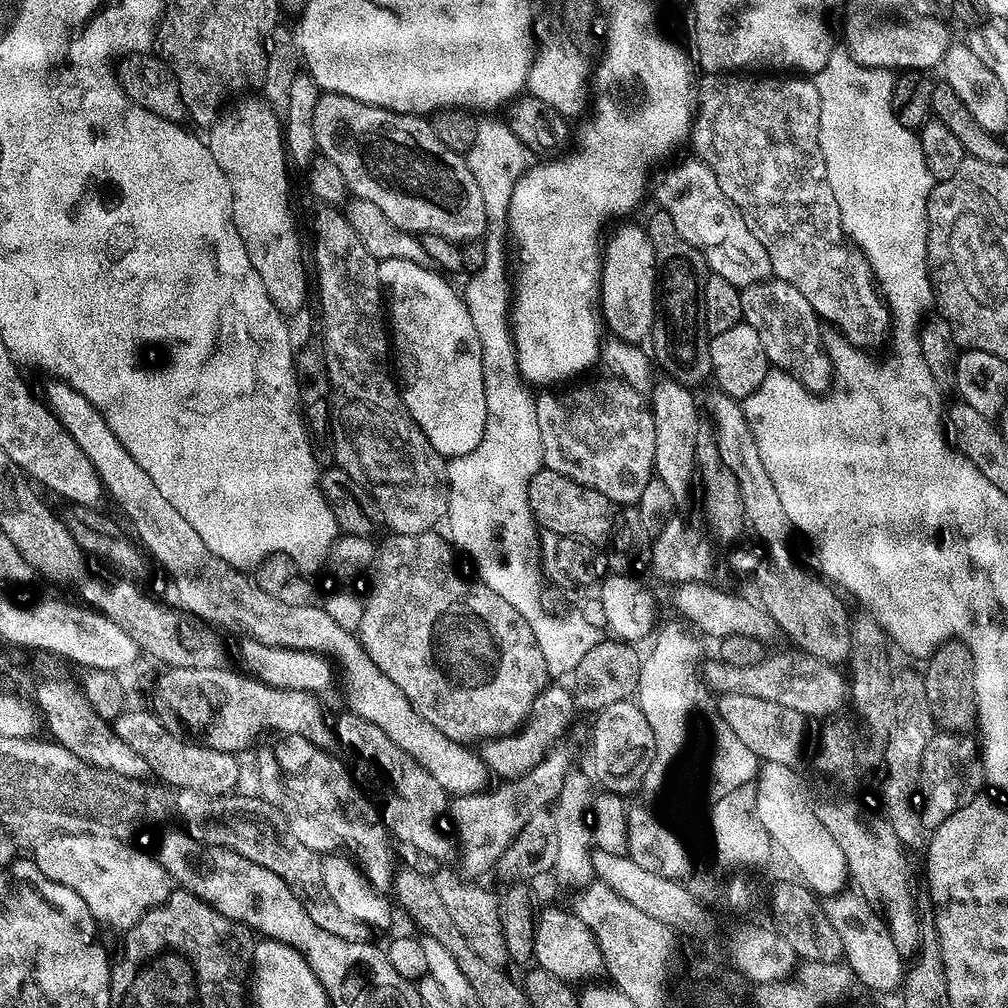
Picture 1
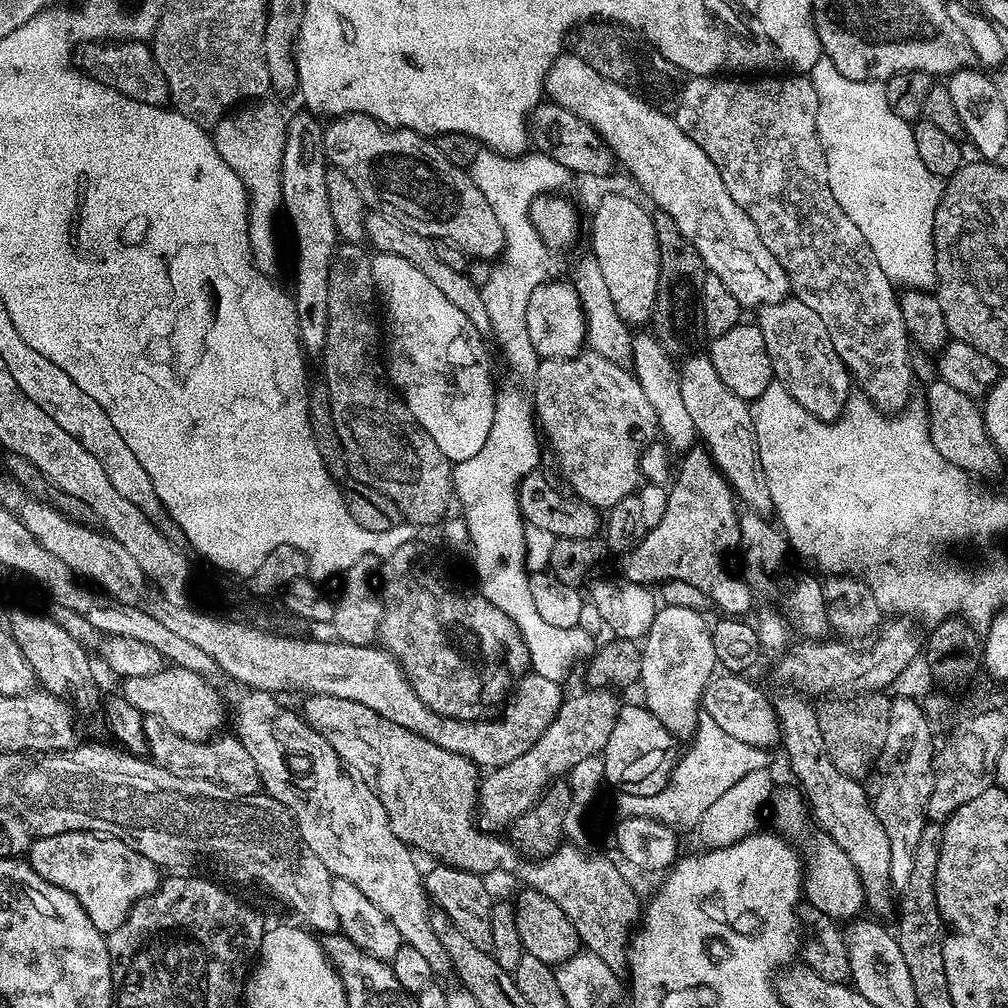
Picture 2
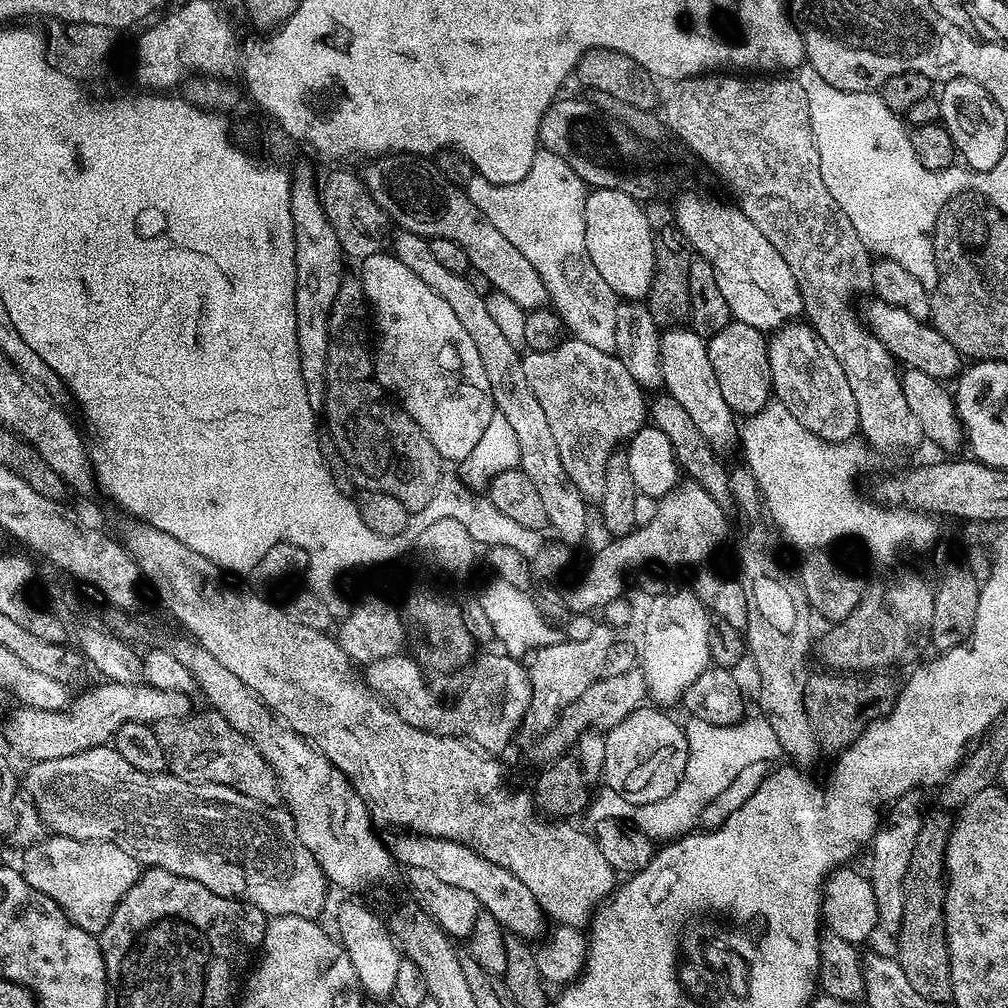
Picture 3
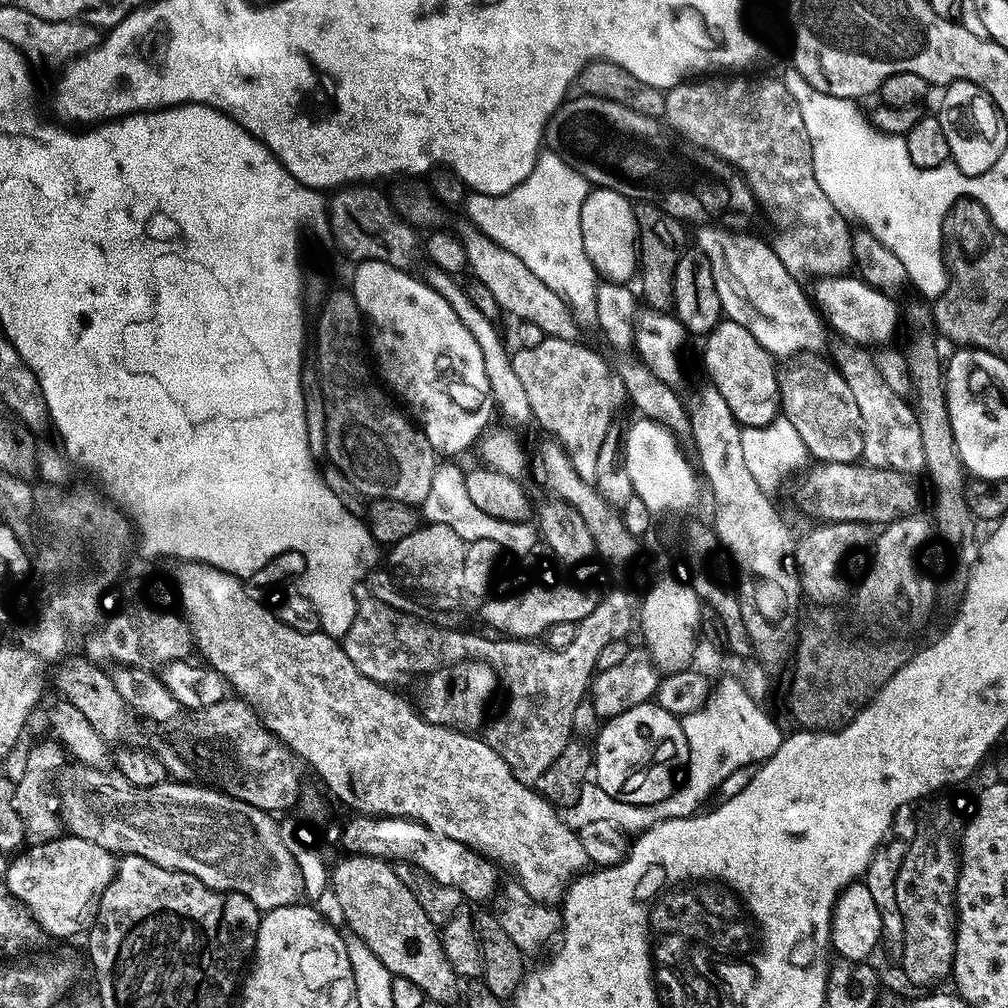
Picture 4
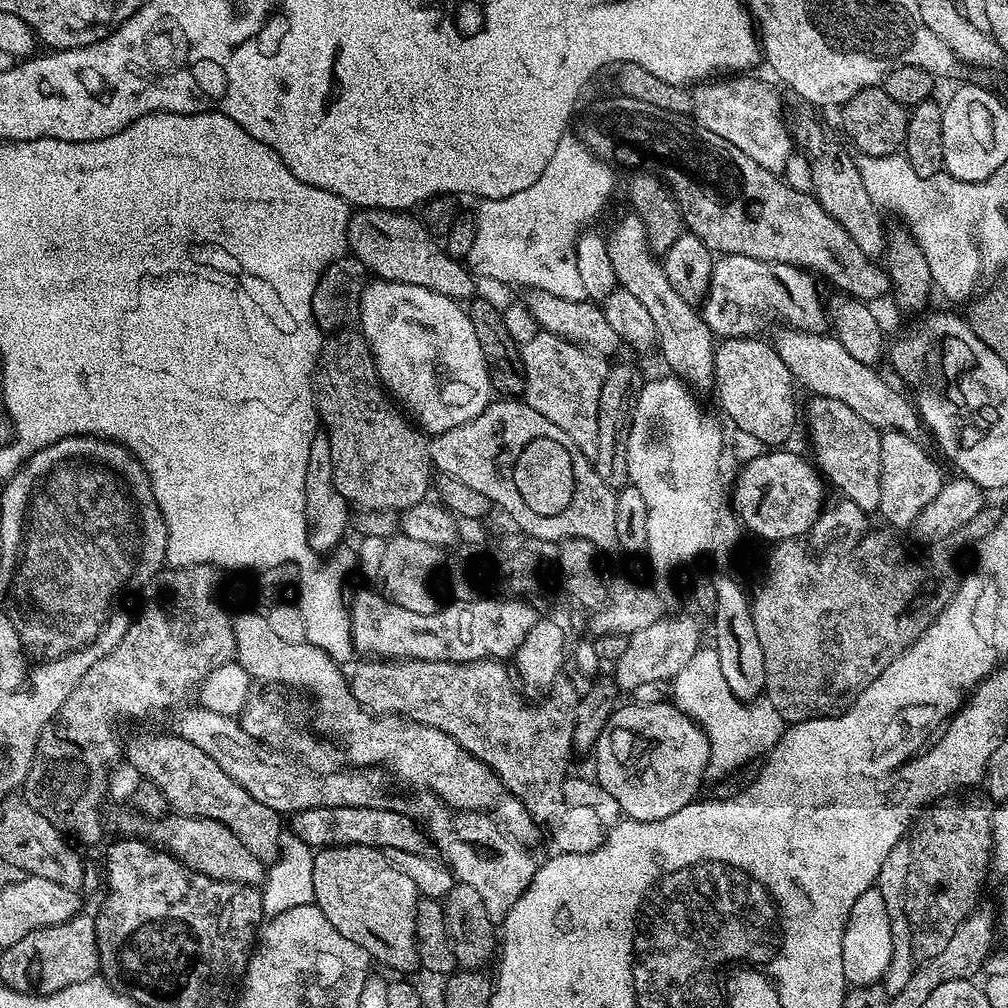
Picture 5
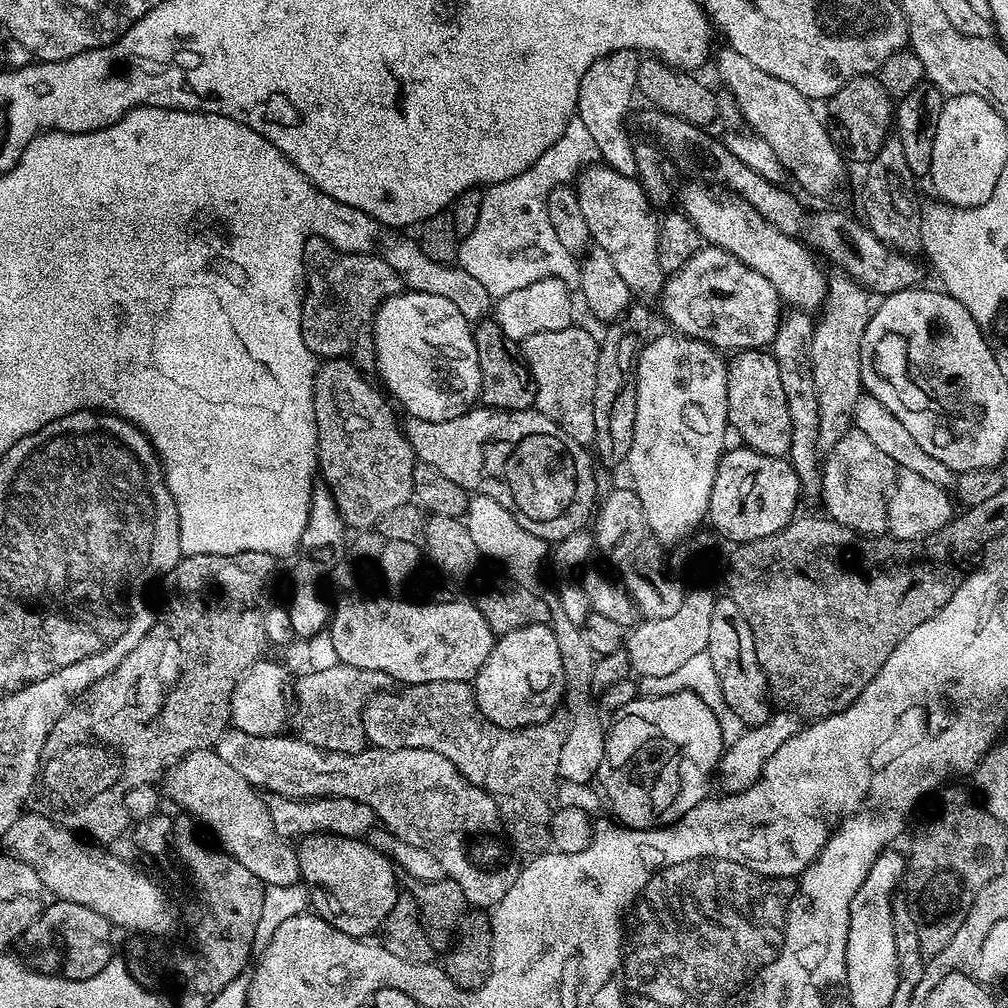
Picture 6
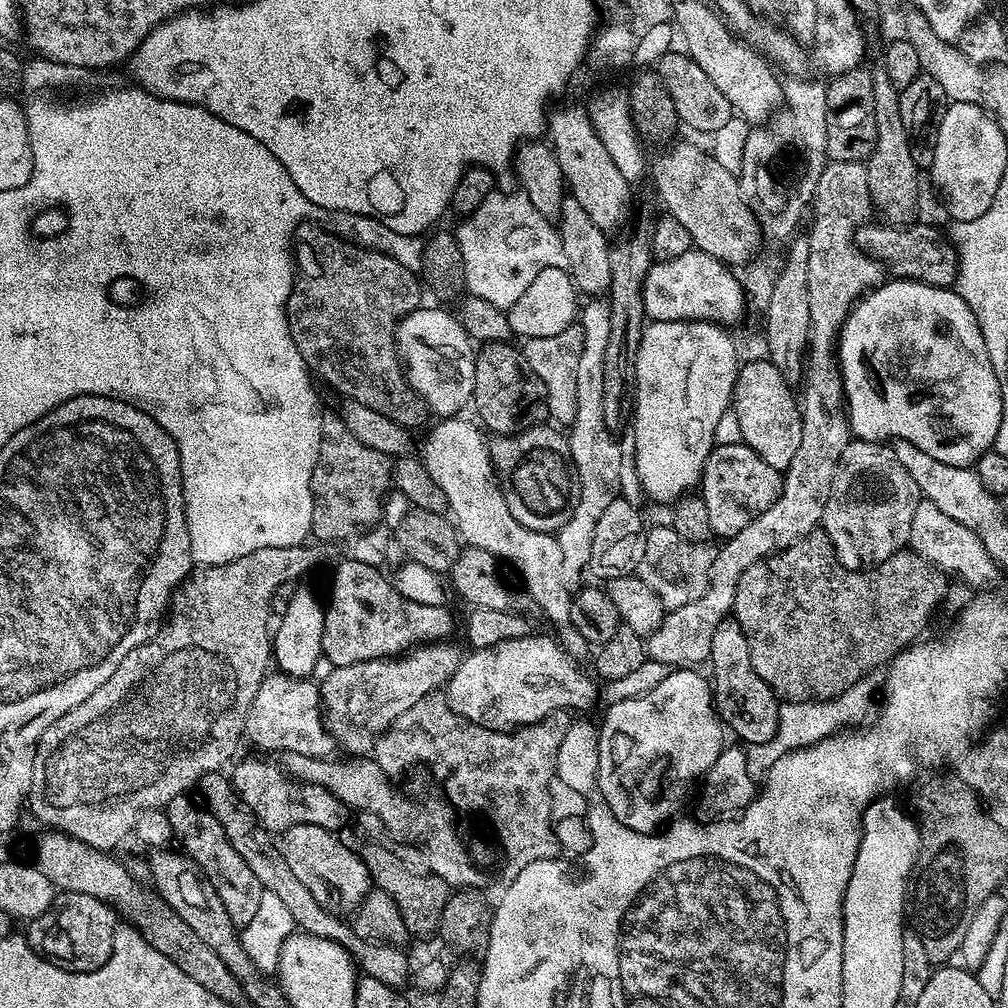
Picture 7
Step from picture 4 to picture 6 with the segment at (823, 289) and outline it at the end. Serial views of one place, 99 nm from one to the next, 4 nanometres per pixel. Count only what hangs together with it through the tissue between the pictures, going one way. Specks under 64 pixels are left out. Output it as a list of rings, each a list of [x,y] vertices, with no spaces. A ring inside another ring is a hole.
[[[702,246],[678,271],[671,273],[664,281],[658,303],[664,311],[669,322],[673,324],[675,331],[681,336],[689,336],[691,340],[701,340],[711,344],[717,350],[732,348],[731,350],[743,350],[745,348],[763,349],[771,345],[772,339],[780,328],[782,319],[782,301],[778,290],[758,270],[752,270],[734,254],[730,254],[721,248]]]

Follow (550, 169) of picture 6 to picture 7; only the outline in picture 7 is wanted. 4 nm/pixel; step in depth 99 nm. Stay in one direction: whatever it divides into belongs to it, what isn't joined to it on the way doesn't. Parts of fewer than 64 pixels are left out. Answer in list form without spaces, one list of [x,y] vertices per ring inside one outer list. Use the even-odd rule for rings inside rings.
[[[483,201],[473,213],[459,221],[460,229],[455,229],[454,235],[458,242],[458,250],[462,250],[462,262],[471,269],[475,260],[484,264],[488,272],[493,272],[493,284],[484,280],[476,280],[476,272],[468,271],[466,282],[467,291],[479,300],[490,302],[490,306],[498,306],[505,310],[512,307],[530,282],[542,270],[547,268],[564,268],[568,264],[566,254],[562,250],[559,231],[554,227],[553,221],[548,220],[530,205],[530,212],[522,218],[502,218],[502,210],[496,210]],[[500,214],[500,216],[498,216]],[[473,228],[476,236],[471,236],[468,231]]]

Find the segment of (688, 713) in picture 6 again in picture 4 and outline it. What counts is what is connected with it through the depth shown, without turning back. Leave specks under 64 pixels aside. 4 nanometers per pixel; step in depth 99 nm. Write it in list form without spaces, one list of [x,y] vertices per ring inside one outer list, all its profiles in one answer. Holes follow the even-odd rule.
[[[655,702],[634,706],[622,714],[618,714],[617,716],[607,719],[599,731],[596,732],[594,736],[594,783],[602,790],[606,790],[606,794],[610,794],[611,796],[613,794],[624,794],[623,798],[620,799],[624,803],[650,804],[650,798],[656,798],[656,796],[658,796],[658,802],[662,802],[664,800],[662,798],[662,792],[664,792],[666,788],[662,788],[662,790],[654,790],[654,788],[640,788],[640,786],[650,786],[650,784],[640,784],[640,782],[642,782],[642,778],[644,778],[644,774],[638,774],[638,770],[642,770],[642,768],[646,766],[646,762],[650,762],[650,760],[654,758],[654,754],[656,754],[656,758],[658,758],[658,760],[662,760],[662,758],[666,758],[670,752],[674,754],[674,758],[676,758],[676,752],[678,752],[678,754],[680,754],[680,752],[688,752],[686,734],[683,733],[681,717],[675,716],[673,713],[668,713],[666,710],[660,708],[659,705],[657,705]]]

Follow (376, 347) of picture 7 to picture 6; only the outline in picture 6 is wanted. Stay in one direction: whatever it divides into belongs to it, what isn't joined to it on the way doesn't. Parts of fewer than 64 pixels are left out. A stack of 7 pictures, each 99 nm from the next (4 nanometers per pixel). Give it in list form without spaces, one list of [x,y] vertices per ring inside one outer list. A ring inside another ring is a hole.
[[[309,236],[304,247],[304,278],[306,287],[300,325],[302,338],[313,356],[321,361],[350,360],[357,368],[368,370],[376,363],[374,350],[374,318],[380,309],[380,303],[386,298],[397,296],[402,291],[398,274],[394,274],[394,266],[384,261],[383,255],[365,254],[363,252],[339,252],[332,244],[327,244],[318,236]]]

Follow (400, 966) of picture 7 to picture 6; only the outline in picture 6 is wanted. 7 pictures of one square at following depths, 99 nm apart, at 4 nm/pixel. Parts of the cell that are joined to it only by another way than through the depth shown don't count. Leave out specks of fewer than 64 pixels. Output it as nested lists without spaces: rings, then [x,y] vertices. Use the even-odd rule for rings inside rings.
[[[203,748],[186,754],[183,760],[179,760],[164,773],[163,784],[163,795],[168,795],[180,807],[179,811],[191,816],[193,821],[200,823],[201,820],[216,835],[215,843],[235,860],[242,862],[242,866],[246,866],[246,870],[250,870],[254,878],[258,878],[266,886],[290,886],[300,880],[296,848],[274,830],[274,822],[270,822],[267,799],[253,784],[246,782],[246,778],[242,778],[238,770],[234,770],[223,758],[218,758],[215,750]]]

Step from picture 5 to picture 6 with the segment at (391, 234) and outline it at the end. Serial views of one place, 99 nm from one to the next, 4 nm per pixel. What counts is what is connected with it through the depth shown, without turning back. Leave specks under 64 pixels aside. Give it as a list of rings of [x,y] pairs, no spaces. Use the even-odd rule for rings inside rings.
[[[415,239],[396,240],[388,249],[383,249],[382,255],[387,264],[394,266],[394,274],[398,274],[405,289],[422,294],[438,294],[442,298],[447,298],[449,302],[454,302],[454,306],[458,306],[462,318],[470,322],[479,322],[493,311],[494,298],[482,282],[475,280],[474,274],[466,274],[466,270],[459,266],[442,264],[434,262],[434,258],[426,258]]]

